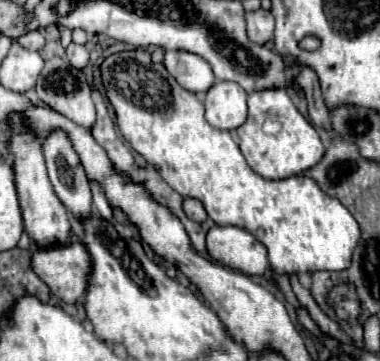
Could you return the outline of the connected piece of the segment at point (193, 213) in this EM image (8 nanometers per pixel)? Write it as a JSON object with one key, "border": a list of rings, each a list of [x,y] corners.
{"border":[[[185,198],[183,200],[183,210],[195,222],[203,222],[207,218],[207,212],[205,212],[203,204],[199,200],[195,200],[195,198]]]}

